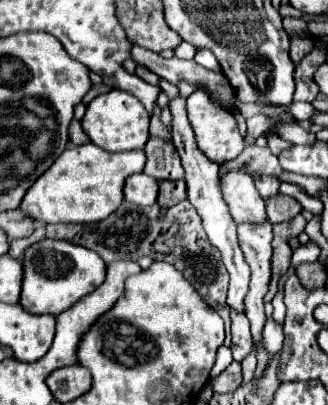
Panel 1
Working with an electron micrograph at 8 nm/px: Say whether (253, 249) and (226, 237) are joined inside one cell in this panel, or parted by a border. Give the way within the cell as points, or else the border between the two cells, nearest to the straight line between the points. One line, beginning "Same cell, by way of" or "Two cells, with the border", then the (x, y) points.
Two cells, with the border (237, 225), (240, 248), (244, 253), (244, 258), (251, 272), (248, 293), (243, 301), (244, 311)

